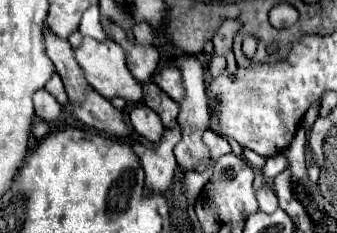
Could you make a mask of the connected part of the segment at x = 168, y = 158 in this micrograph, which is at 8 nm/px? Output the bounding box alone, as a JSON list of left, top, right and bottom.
[132,122,182,192]

